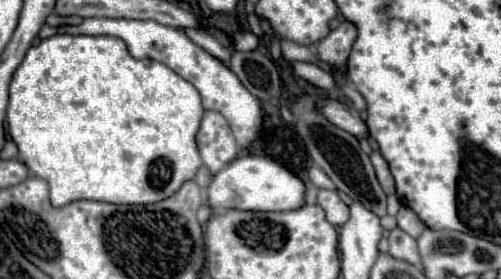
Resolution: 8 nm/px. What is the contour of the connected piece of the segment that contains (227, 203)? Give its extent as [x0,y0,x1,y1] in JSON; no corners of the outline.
[207,155,305,211]

